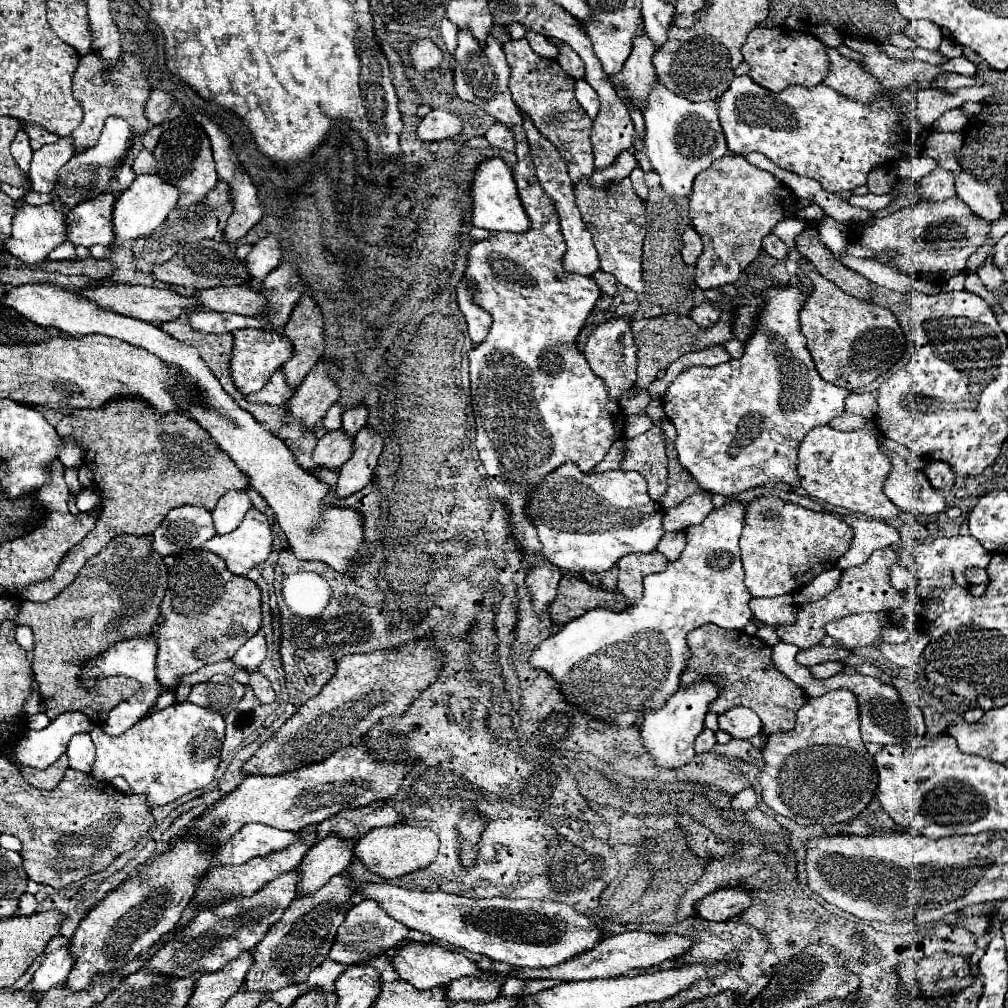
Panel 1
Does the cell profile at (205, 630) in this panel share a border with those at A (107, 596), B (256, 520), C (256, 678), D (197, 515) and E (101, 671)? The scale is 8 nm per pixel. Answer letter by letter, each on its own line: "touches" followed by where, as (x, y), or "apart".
A: touches (161, 601)
B: touches (224, 561)
C: apart
D: touches (187, 550)
E: touches (156, 654)

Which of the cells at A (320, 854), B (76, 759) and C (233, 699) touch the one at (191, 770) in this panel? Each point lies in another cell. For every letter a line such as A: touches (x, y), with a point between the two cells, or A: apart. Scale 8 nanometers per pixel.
A: apart
B: touches (95, 751)
C: touches (205, 707)

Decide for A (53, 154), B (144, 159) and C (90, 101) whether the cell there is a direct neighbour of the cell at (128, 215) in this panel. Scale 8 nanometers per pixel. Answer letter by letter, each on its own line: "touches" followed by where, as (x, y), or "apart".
A: apart
B: touches (146, 173)
C: apart

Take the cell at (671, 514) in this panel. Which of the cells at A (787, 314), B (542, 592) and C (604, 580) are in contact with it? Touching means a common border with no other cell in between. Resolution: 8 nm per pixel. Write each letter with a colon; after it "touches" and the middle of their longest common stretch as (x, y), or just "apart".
A: touches (708, 490)
B: apart
C: apart

